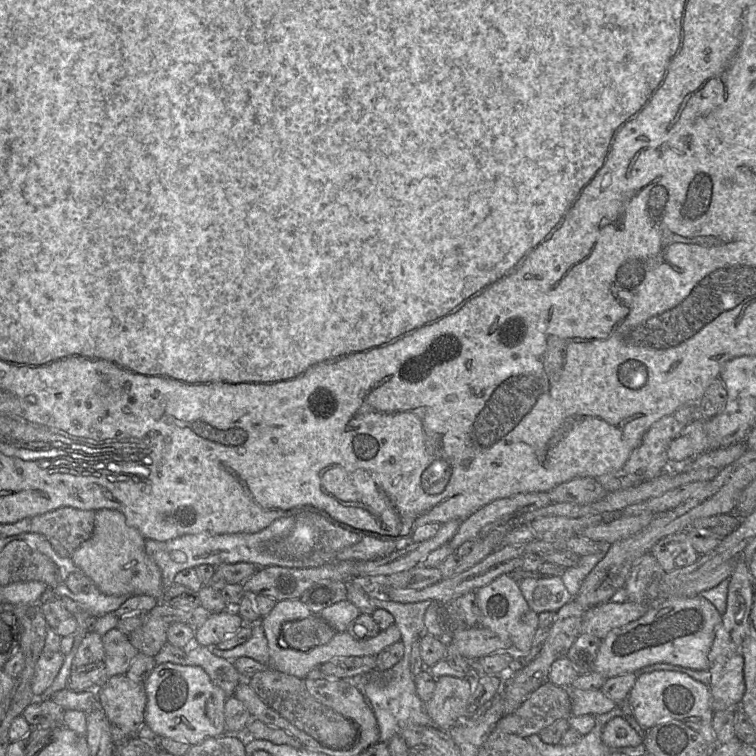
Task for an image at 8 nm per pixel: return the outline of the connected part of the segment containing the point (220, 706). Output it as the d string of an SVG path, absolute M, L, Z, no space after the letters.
M165 662L157 665L144 681L147 703L144 720L160 737L195 746L205 739L228 734L225 727L224 704L228 695L214 684L199 666L182 666Z

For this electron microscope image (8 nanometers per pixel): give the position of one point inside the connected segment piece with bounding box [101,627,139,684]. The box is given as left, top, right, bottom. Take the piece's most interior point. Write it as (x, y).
(119, 652)

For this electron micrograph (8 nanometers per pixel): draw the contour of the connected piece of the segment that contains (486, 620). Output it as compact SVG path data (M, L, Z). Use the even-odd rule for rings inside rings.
M502 574L490 583L477 589L477 598L481 610L480 625L511 643L514 655L522 655L533 642L539 628L538 614L529 606L523 596L517 579L510 574Z

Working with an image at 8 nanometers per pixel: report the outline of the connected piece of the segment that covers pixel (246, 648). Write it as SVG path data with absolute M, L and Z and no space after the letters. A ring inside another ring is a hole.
M260 621L254 623L251 637L232 649L221 650L213 647L212 652L221 658L234 661L240 657L252 658L262 664L270 665L268 643Z

